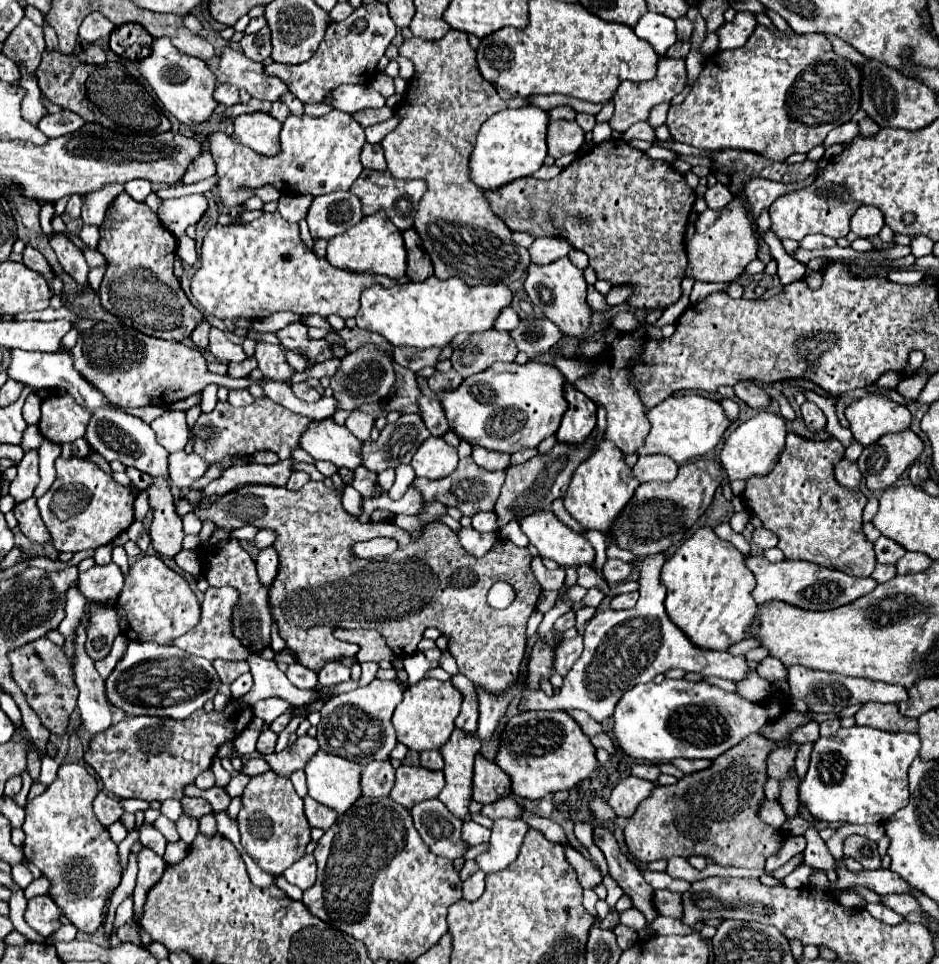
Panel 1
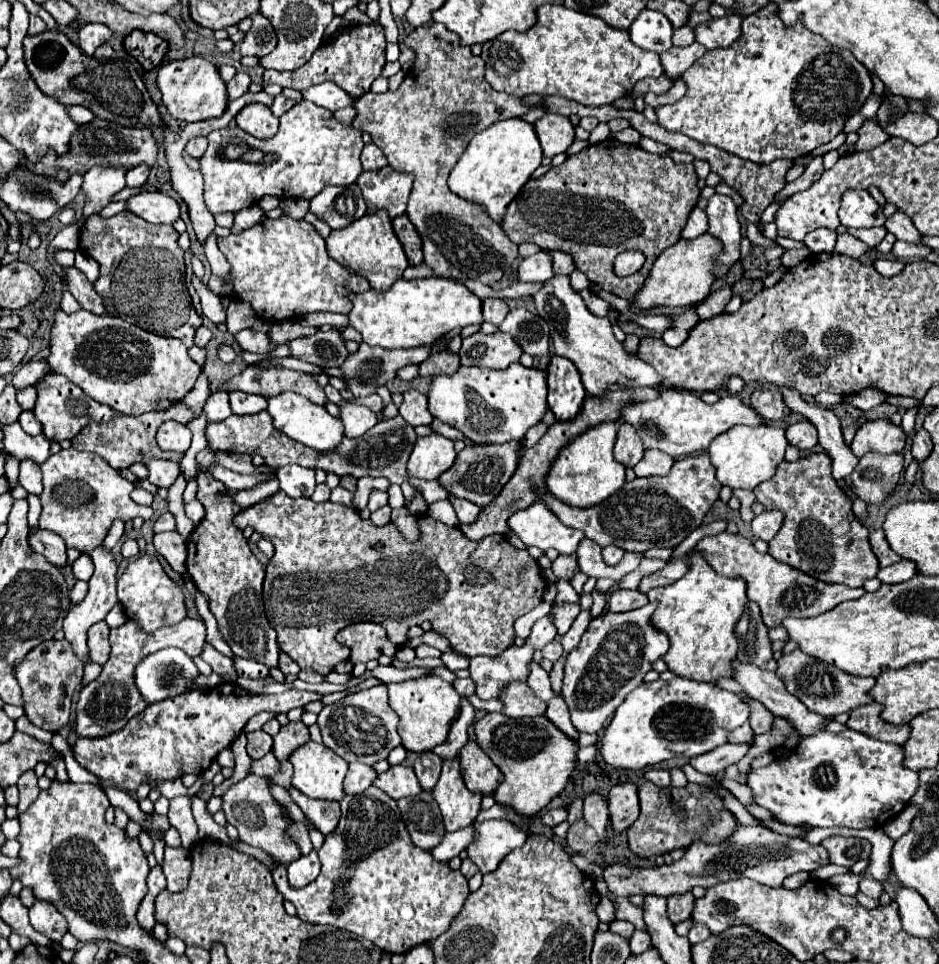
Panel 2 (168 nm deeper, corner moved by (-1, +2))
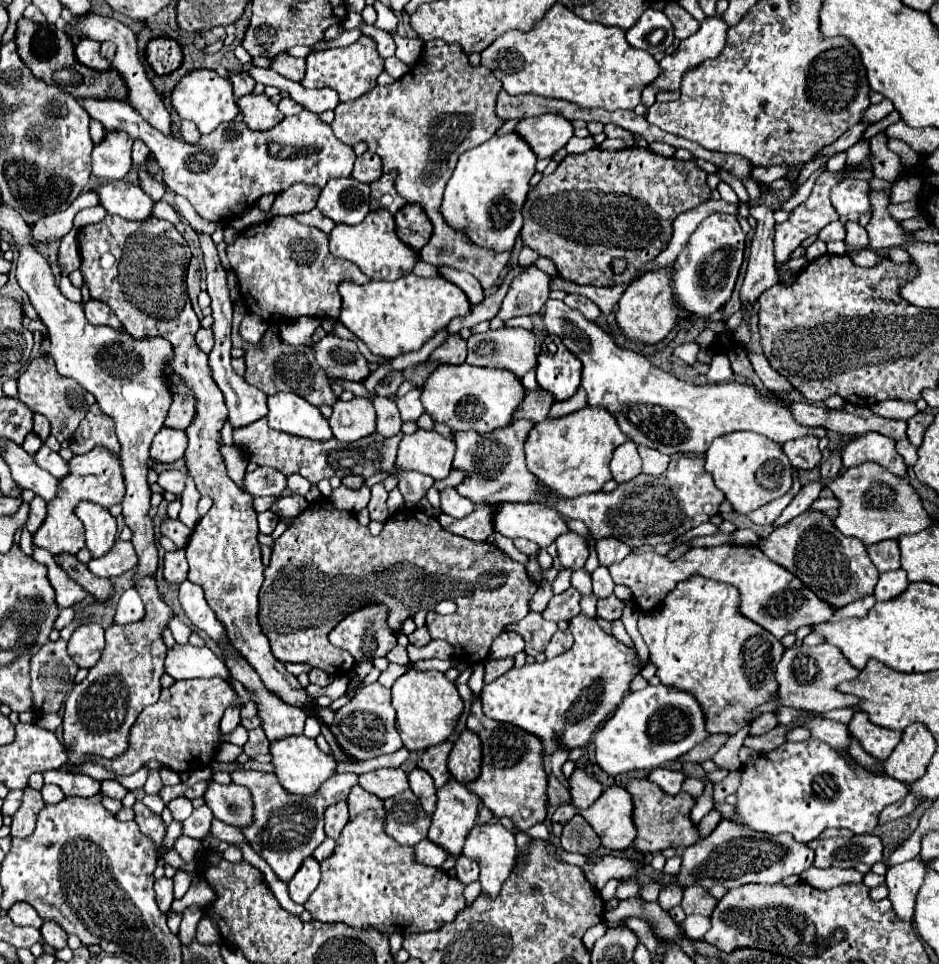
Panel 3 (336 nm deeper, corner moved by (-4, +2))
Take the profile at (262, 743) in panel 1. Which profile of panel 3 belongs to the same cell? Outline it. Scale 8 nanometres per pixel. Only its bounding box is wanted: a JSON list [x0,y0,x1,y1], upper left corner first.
[243,729,269,759]

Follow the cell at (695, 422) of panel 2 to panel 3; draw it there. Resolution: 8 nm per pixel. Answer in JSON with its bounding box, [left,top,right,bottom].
[543,299,827,455]

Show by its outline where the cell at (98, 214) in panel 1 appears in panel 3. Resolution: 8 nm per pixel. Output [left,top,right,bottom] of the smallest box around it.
[93,131,133,179]

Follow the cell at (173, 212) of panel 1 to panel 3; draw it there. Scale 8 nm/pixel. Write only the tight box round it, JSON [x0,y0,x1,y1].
[95,181,155,221]

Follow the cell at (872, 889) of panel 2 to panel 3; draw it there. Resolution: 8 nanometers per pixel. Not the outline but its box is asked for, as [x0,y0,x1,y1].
[801,867,863,889]

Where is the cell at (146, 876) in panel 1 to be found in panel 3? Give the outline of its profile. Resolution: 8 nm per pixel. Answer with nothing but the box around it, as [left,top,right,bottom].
[155,877,173,913]

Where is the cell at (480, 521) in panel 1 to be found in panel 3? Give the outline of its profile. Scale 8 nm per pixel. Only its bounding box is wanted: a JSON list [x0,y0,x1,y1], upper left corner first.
[441,489,473,519]

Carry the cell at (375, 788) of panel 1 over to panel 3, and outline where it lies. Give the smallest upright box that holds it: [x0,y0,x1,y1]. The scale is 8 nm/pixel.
[231,771,357,881]

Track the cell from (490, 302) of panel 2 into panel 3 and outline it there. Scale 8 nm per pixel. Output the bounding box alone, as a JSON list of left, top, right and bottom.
[439,267,485,305]

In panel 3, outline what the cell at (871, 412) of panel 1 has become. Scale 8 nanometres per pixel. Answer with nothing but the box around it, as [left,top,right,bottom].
[841,433,907,477]

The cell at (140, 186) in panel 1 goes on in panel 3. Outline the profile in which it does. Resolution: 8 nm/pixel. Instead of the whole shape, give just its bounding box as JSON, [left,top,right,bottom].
[133,141,149,165]

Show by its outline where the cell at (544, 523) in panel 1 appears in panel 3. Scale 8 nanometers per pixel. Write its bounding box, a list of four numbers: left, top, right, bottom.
[495,503,569,549]

